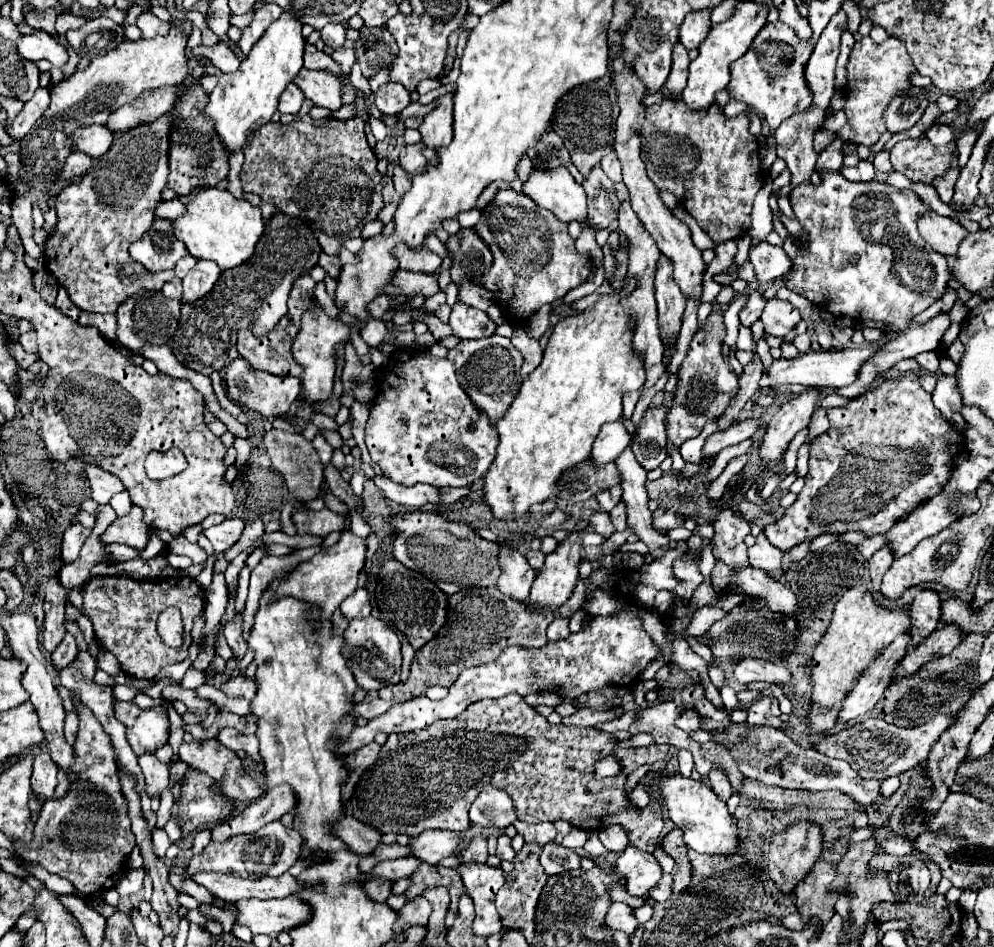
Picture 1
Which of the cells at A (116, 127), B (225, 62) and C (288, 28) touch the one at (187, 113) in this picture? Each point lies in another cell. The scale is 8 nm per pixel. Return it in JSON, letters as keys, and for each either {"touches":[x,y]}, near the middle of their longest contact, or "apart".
{"A":{"touches":[175,100]},"B":"apart","C":{"touches":[214,125]}}

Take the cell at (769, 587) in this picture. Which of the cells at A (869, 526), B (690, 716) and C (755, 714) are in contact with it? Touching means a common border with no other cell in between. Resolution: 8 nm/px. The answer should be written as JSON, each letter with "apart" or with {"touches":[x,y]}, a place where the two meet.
{"A":"apart","B":"apart","C":"apart"}

